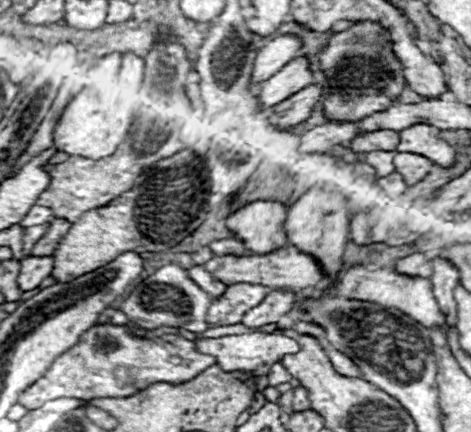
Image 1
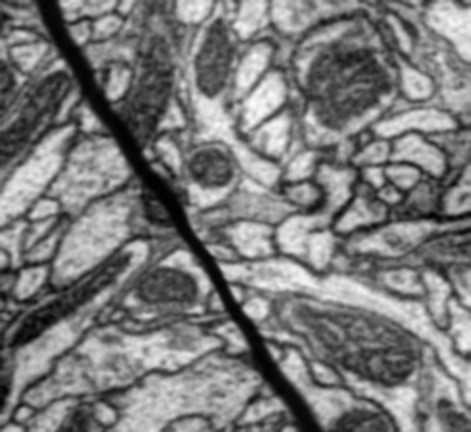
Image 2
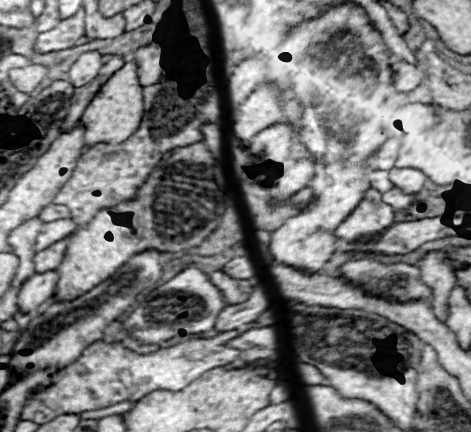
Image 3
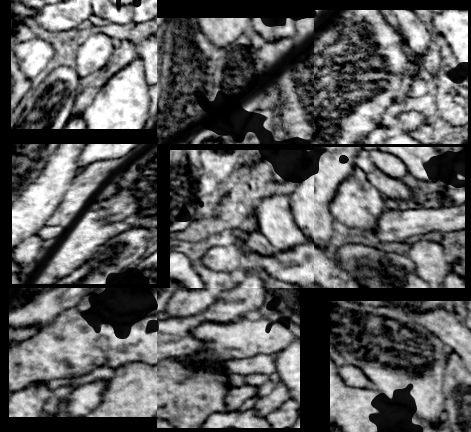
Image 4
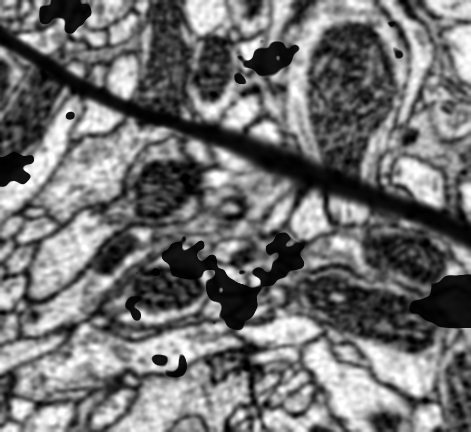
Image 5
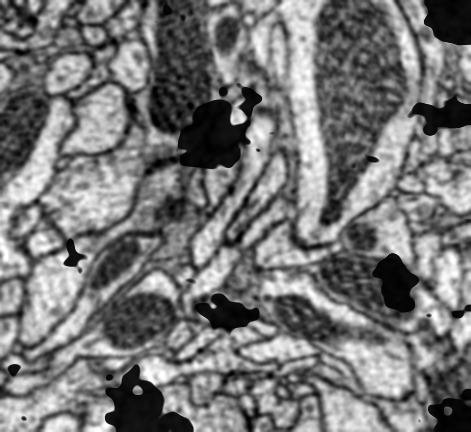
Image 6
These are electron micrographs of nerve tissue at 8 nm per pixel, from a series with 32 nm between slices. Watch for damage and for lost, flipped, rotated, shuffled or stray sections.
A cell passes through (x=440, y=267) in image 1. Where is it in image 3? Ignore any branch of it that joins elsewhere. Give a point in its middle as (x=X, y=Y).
(x=437, y=272)

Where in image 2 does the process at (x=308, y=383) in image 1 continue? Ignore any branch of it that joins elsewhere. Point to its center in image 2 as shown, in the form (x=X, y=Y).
(x=321, y=410)

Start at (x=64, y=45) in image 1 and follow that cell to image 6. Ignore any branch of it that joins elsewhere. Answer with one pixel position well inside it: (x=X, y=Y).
(x=70, y=69)

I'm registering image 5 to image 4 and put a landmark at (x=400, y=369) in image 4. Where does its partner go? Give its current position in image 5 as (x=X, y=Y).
(x=399, y=346)

